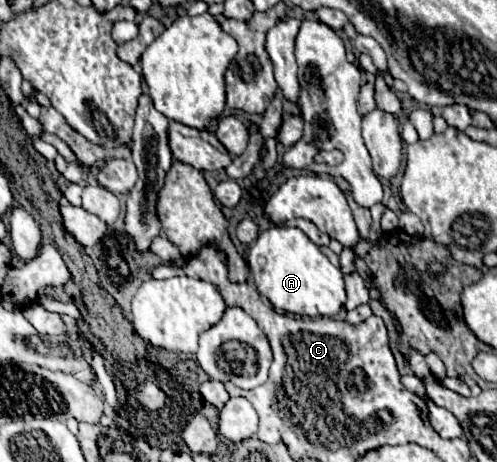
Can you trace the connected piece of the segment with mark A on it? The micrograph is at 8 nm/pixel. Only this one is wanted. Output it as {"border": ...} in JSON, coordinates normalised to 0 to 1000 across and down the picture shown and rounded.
{"border":[[[545,491],[529,500],[505,530],[497,552],[501,582],[509,587],[513,617],[553,669],[594,682],[674,682],[694,656],[690,595],[610,500],[594,491]]]}

